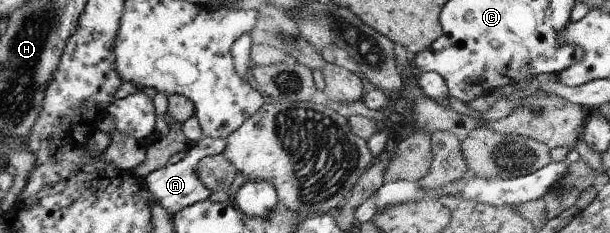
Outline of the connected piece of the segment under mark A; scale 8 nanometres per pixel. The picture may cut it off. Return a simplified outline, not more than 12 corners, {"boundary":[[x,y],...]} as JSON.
{"boundary":[[207,136],[180,161],[146,175],[147,191],[171,216],[207,200],[195,167],[219,155],[224,139]]}

